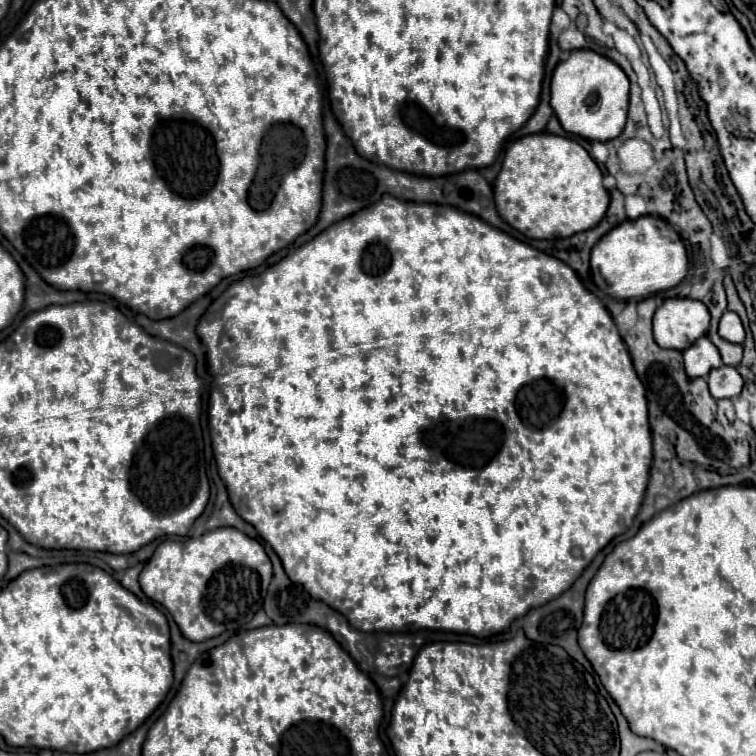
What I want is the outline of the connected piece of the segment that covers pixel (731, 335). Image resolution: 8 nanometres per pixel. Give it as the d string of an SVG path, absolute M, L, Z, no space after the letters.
M733 311L723 313L723 317L719 321L719 335L727 341L743 343L745 331L743 331L743 325L741 325L741 319L739 319L737 313L733 313Z

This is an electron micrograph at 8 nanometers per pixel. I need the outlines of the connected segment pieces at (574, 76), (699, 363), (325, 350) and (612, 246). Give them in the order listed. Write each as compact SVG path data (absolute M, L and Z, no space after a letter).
M581 49L581 53L571 53L565 61L561 61L557 65L557 69L553 71L553 79L551 79L551 107L555 111L555 115L559 117L563 129L567 133L573 135L581 135L589 141L611 141L615 137L621 135L623 127L625 127L625 119L627 119L627 105L629 105L629 79L623 73L623 69L619 65L615 65L611 59L589 51L589 49Z
M697 339L689 349L683 351L685 357L685 371L689 377L707 377L711 369L717 369L723 365L719 349L707 339Z
M385 195L375 205L333 223L309 243L292 249L287 257L265 269L261 275L245 277L243 281L233 283L201 315L197 325L197 335L207 349L209 371L213 375L213 385L203 387L201 391L201 435L211 437L217 469L221 479L229 487L229 497L237 515L243 517L247 523L251 523L257 529L257 533L275 549L291 581L303 585L313 599L325 601L329 607L343 613L349 619L349 623L359 631L397 633L413 625L417 629L457 631L457 633L471 633L475 637L491 637L503 633L517 617L523 617L529 609L541 607L551 599L559 597L563 591L567 591L575 583L575 579L583 573L583 569L593 561L593 557L613 537L621 535L625 529L631 527L633 517L637 515L643 503L643 495L649 481L649 469L653 461L653 439L649 427L647 397L645 397L645 387L633 367L629 349L621 339L621 335L617 337L617 327L613 323L611 313L603 307L599 297L595 297L583 287L581 279L567 263L561 263L561 259L537 251L531 245L525 245L513 239L511 235L491 227L483 219L459 211L455 207L411 203Z
M651 215L639 217L635 221L631 221L631 219L623 221L621 225L613 227L607 235L603 235L591 251L593 279L595 279L597 287L603 293L611 295L613 299L645 299L659 291L669 291L683 281L683 277L687 275L687 269L689 269L689 261L687 261L687 251L685 251L683 239L675 233L675 229L665 219L657 219Z

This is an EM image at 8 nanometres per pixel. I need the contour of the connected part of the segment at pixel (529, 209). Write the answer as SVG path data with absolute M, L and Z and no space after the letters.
M551 133L515 141L505 153L493 191L503 221L533 239L563 239L593 229L609 207L609 191L603 187L599 165L579 143Z

